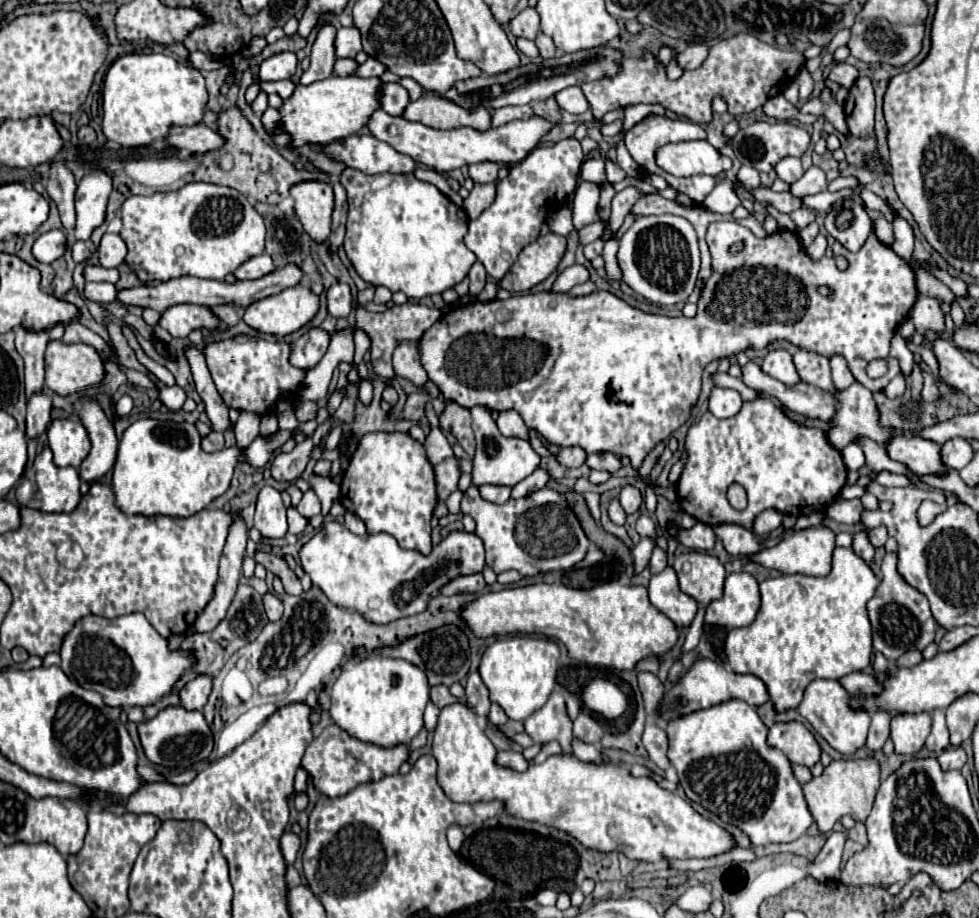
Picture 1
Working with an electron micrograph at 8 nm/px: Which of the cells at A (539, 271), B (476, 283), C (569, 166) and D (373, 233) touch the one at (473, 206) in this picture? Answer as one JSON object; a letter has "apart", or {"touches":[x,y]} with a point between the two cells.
{"A":"apart","B":"apart","C":{"touches":[489,204]},"D":{"touches":[465,213]}}

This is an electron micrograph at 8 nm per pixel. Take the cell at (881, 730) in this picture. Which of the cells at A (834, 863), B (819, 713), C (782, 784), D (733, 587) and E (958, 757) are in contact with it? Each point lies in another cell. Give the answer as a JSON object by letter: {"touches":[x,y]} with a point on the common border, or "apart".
{"A":"apart","B":{"touches":[868,729]},"C":"apart","D":"apart","E":"apart"}

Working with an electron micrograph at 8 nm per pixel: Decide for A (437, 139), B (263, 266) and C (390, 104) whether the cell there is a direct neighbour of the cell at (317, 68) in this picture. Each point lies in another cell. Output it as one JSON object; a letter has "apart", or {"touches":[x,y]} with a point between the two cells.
{"A":"apart","B":"apart","C":"apart"}

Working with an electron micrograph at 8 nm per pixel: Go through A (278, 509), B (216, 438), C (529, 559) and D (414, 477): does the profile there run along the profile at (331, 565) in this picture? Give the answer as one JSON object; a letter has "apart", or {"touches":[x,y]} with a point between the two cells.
{"A":"apart","B":"apart","C":{"touches":[483,546]},"D":{"touches":[398,542]}}

